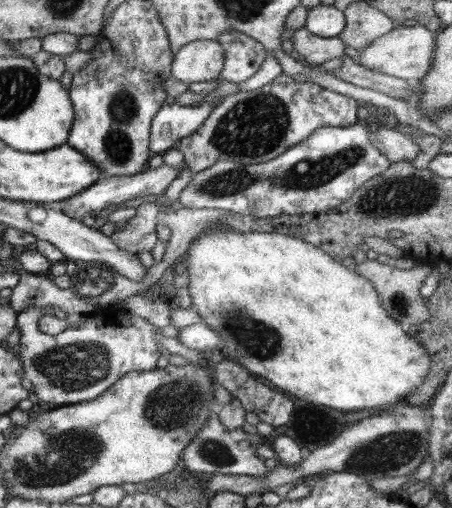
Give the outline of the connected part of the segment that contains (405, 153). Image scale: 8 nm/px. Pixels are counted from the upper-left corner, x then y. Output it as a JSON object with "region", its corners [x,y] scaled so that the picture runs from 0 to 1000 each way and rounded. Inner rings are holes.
{"region":[[[838,250],[827,258],[816,254],[816,278],[843,293],[852,309],[865,313],[865,319],[900,317],[912,321],[931,301],[931,289],[923,289],[923,281],[909,270],[876,258],[872,250]]]}

